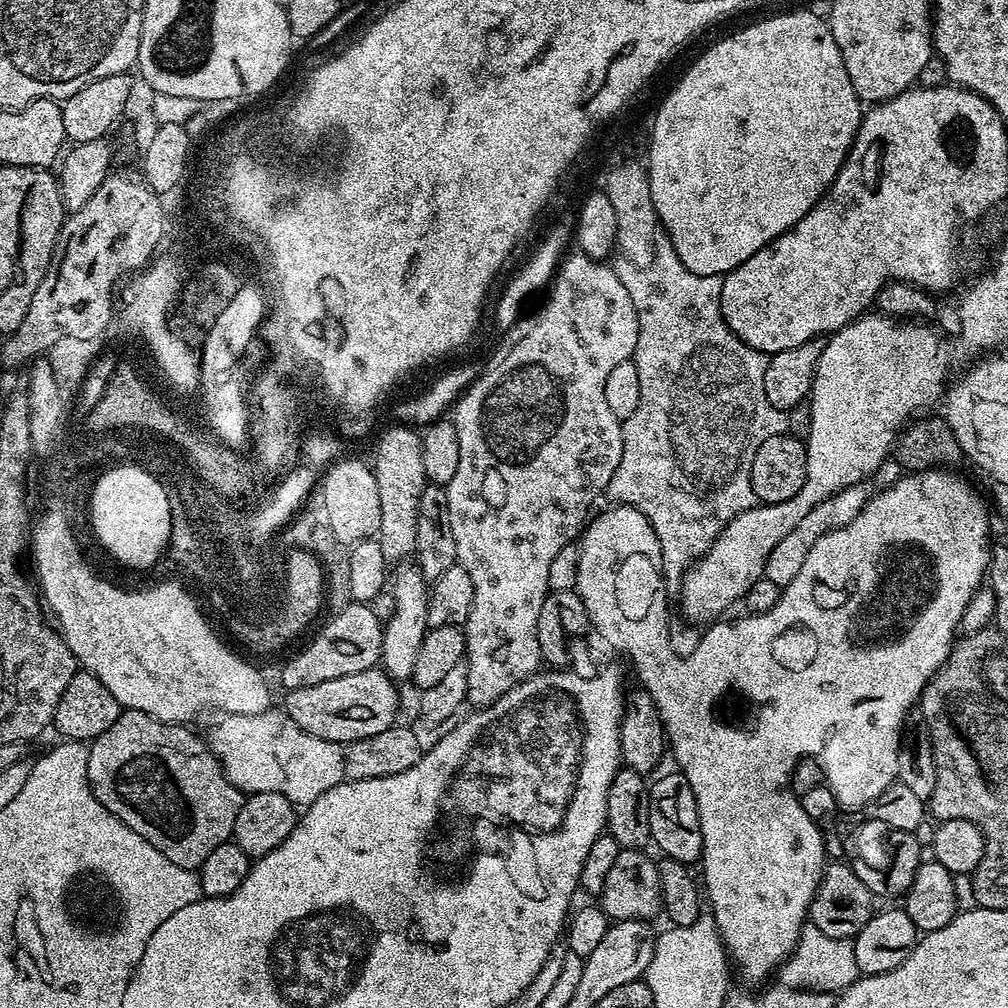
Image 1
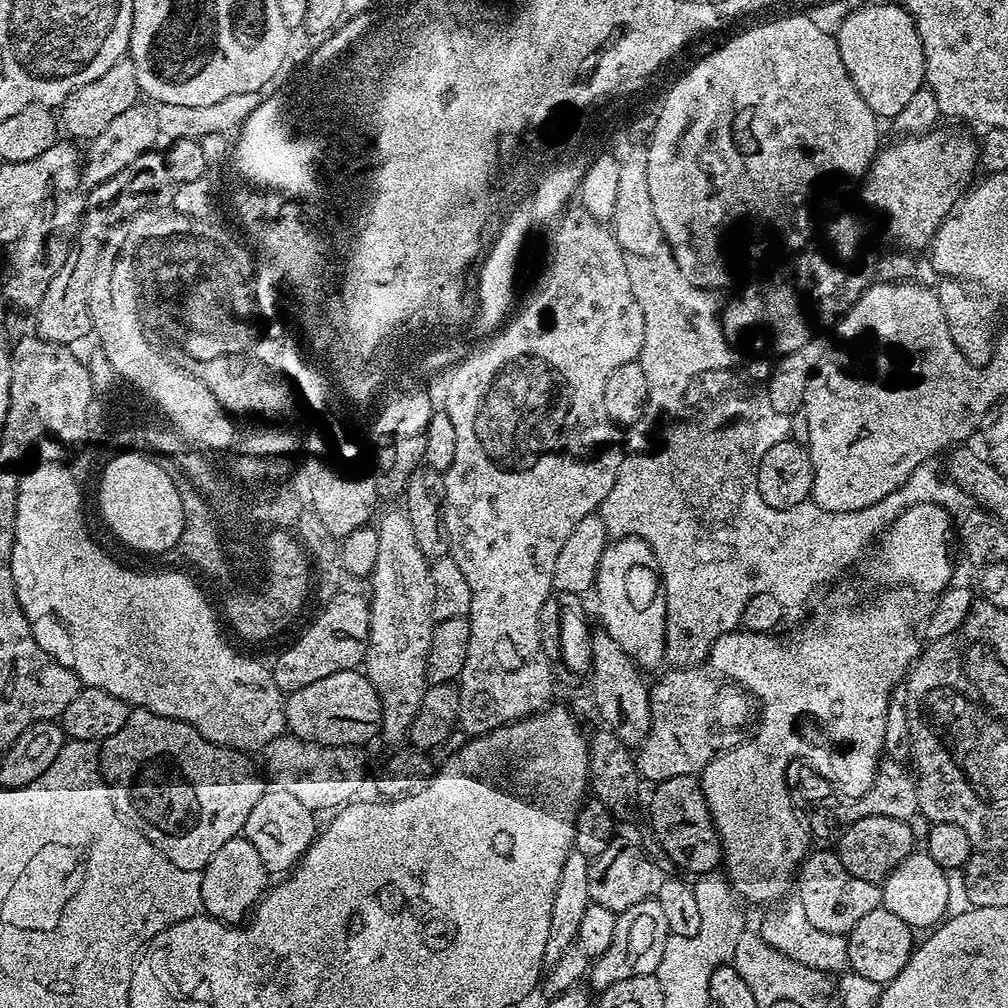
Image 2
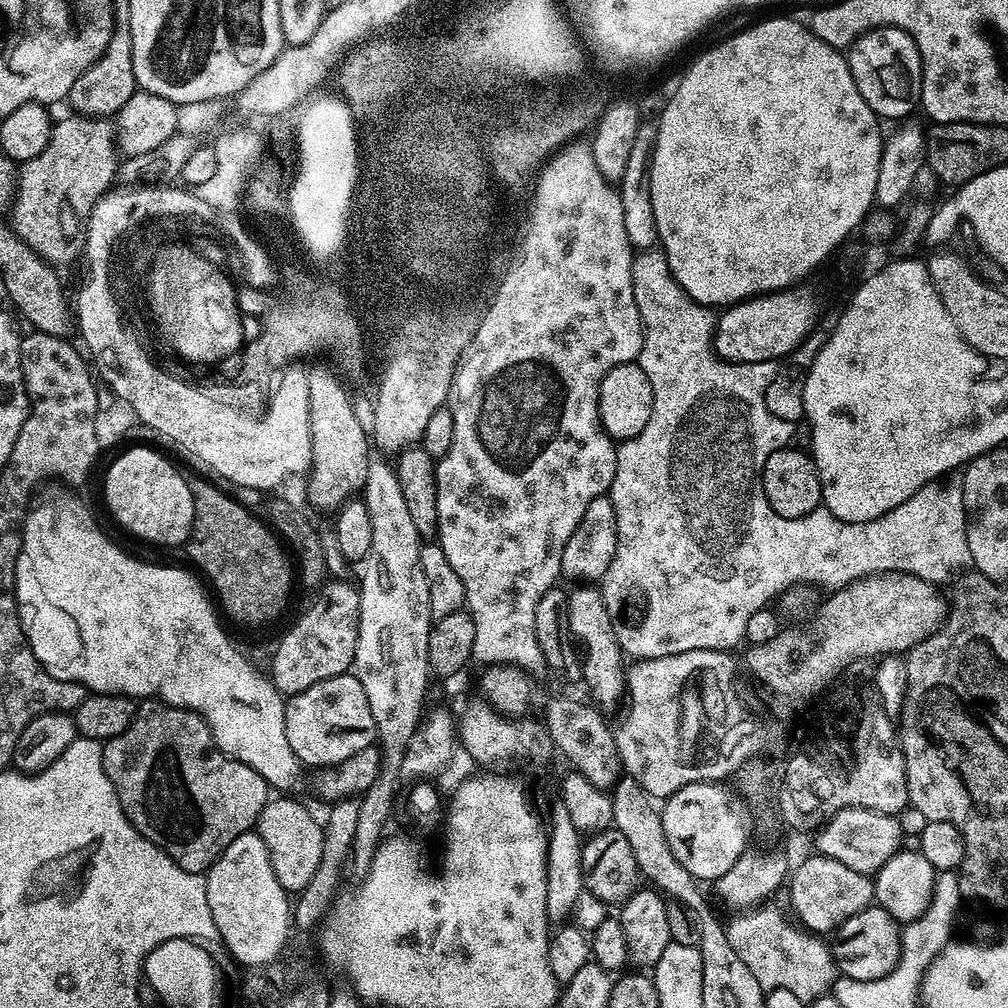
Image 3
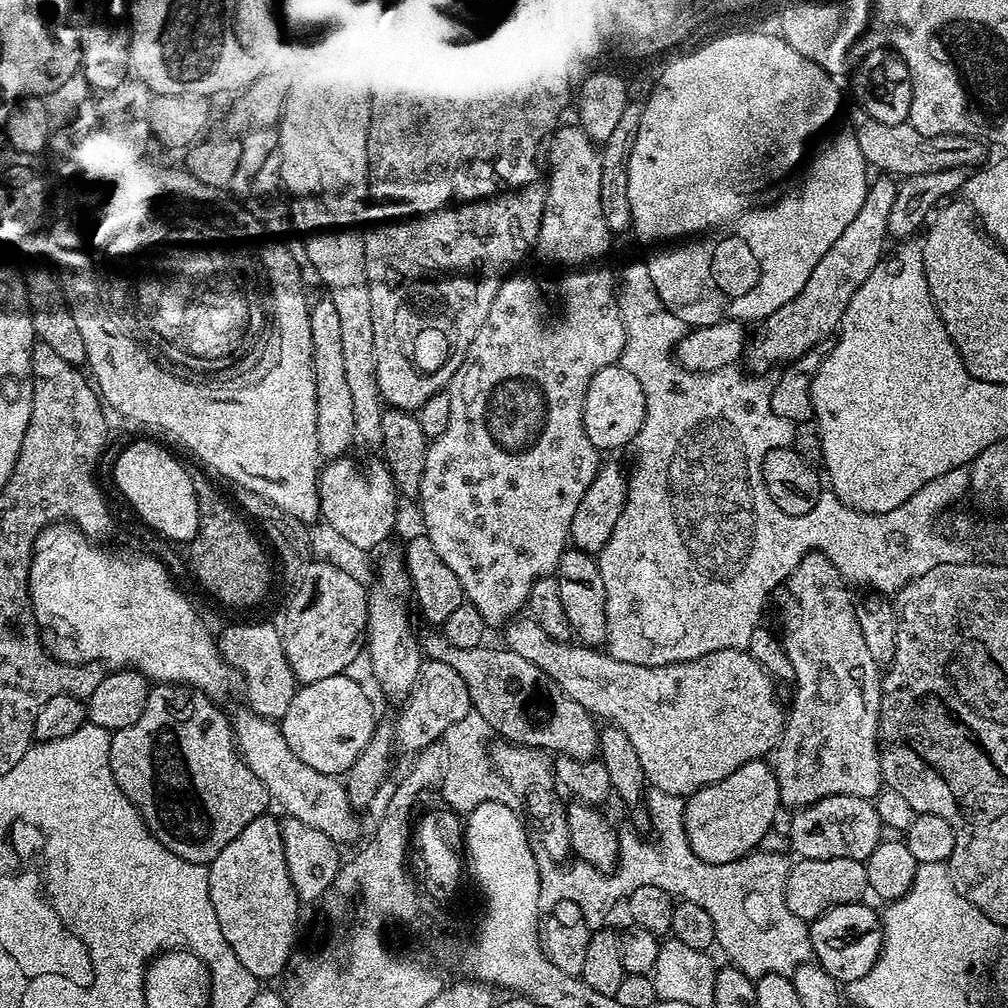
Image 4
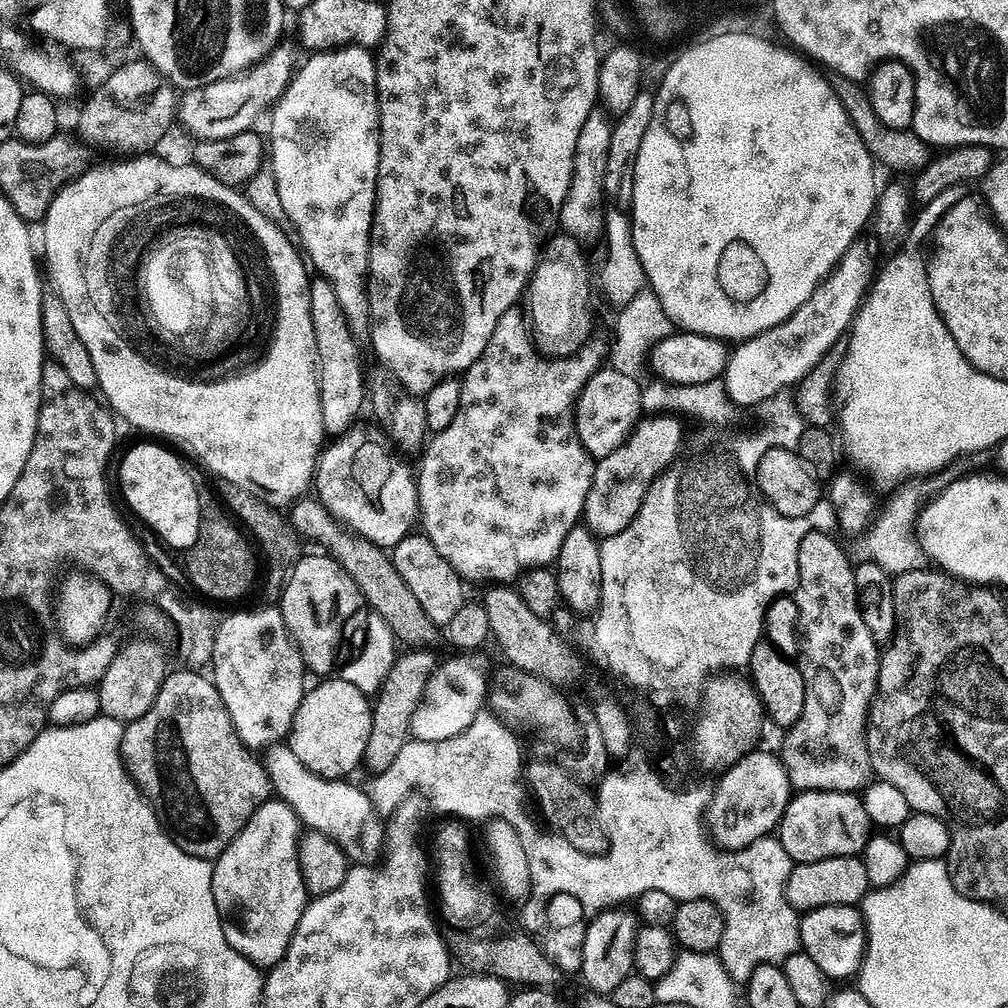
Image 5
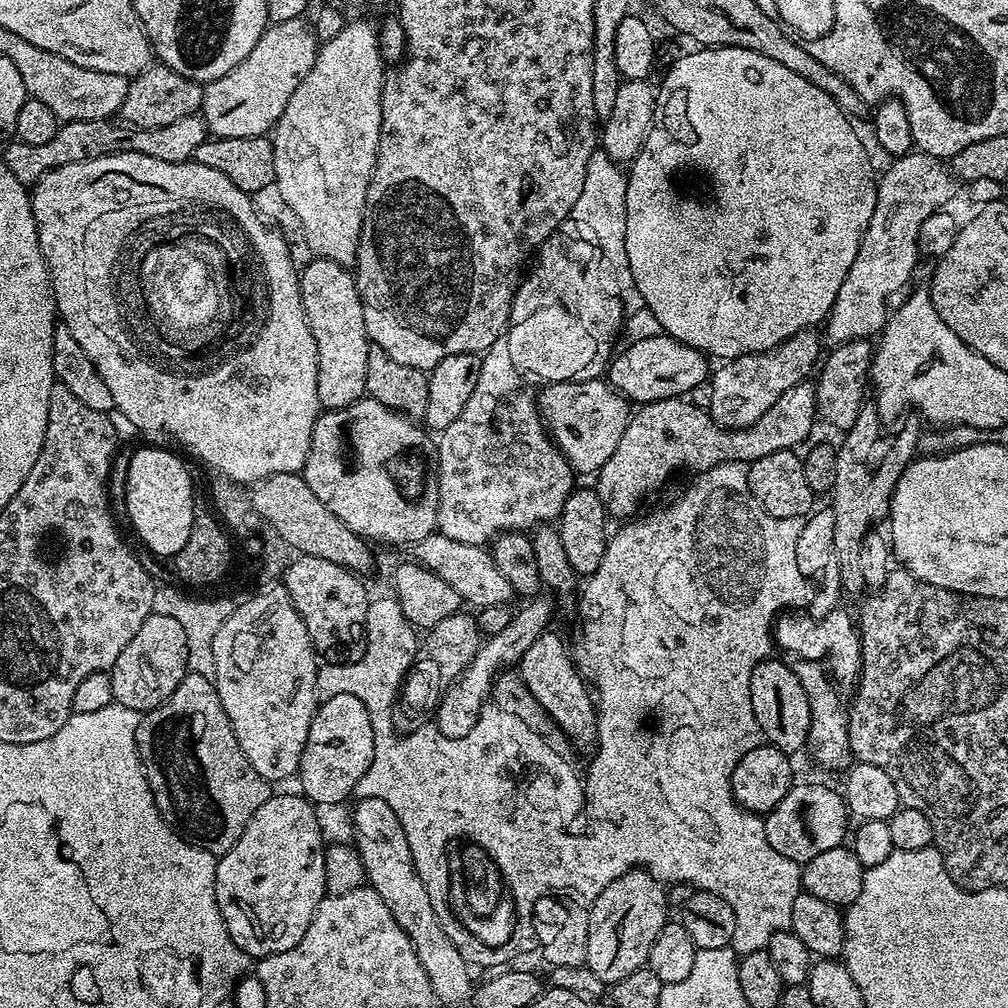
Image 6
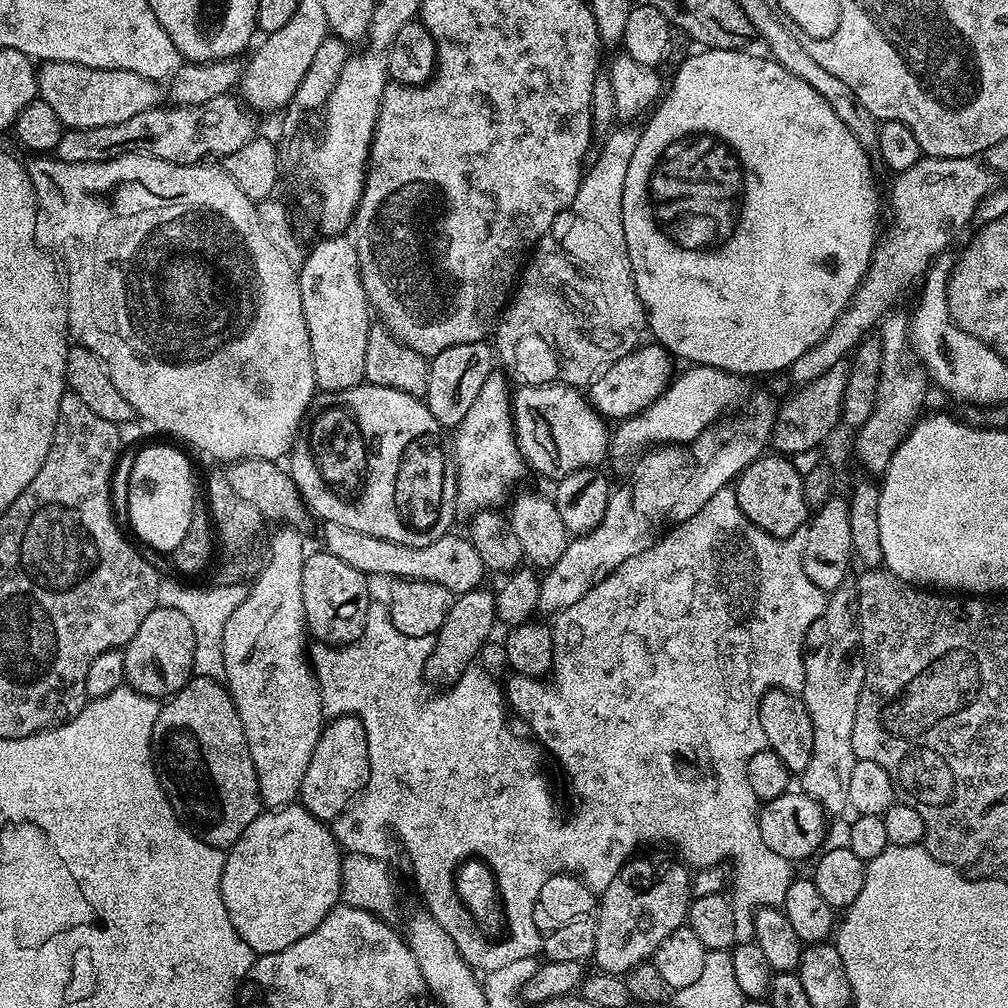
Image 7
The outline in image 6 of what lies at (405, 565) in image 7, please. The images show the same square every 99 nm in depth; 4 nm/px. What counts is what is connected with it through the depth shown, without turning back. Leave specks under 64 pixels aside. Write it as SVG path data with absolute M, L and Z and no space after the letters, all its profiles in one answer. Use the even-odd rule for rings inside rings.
M431 532L422 542L411 545L411 559L424 568L429 568L438 578L442 578L449 586L458 590L461 601L473 609L489 608L495 604L511 605L514 593L510 582L502 570L494 562L491 551L487 547L471 544L470 542L454 542L454 538L446 538L441 532Z

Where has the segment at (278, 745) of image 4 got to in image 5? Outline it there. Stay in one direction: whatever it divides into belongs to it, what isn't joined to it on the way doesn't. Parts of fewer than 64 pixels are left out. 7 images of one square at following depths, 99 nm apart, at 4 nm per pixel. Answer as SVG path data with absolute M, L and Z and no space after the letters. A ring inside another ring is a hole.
M277 746L267 753L266 767L268 769L268 777L272 783L273 793L279 799L285 800L289 806L296 812L301 825L305 829L321 832L332 839L339 848L347 854L352 864L369 864L375 865L379 856L386 848L386 824L382 819L381 813L377 812L376 807L372 804L372 799L368 797L367 791L363 787L360 788L356 784L348 784L347 779L326 780L306 770L306 766L302 766L302 762L298 762L298 758L294 754L294 750L287 746Z

